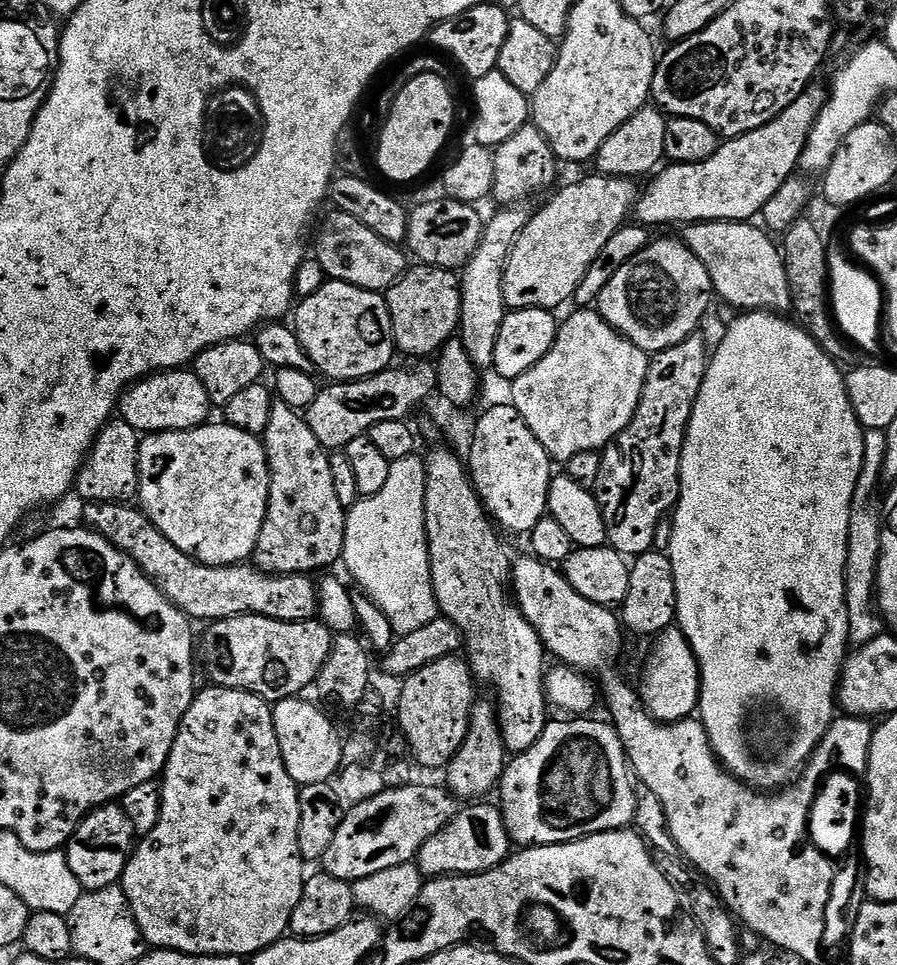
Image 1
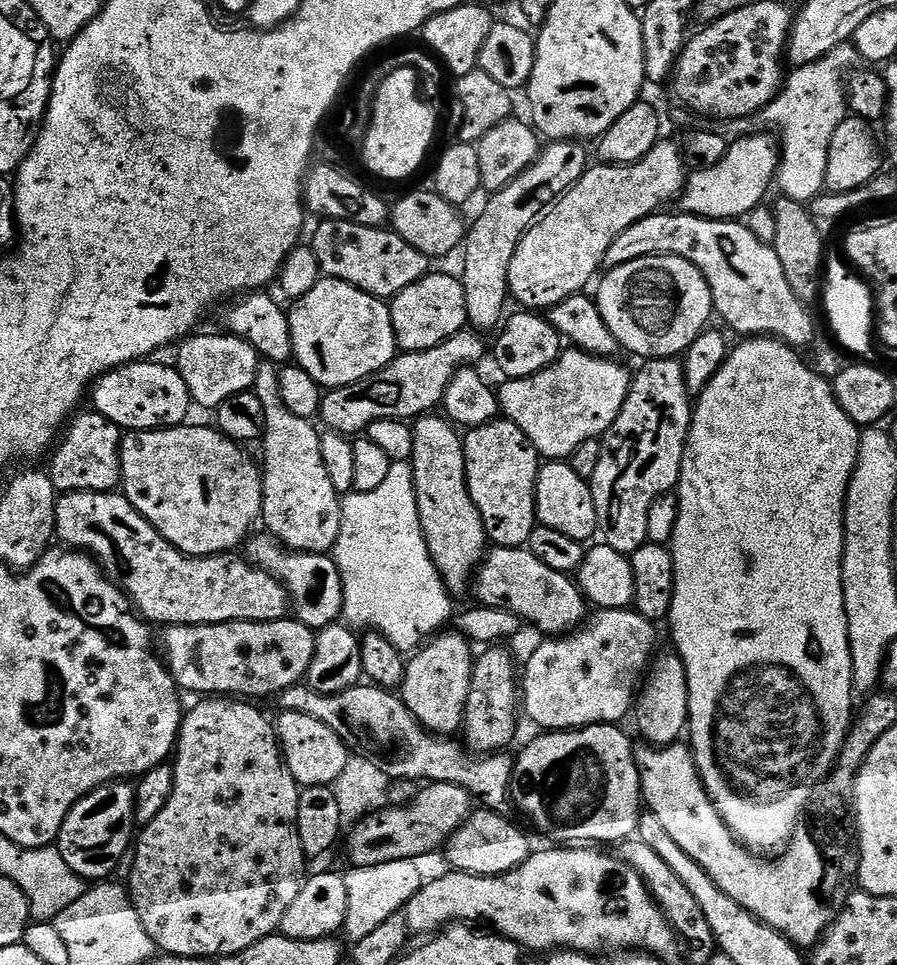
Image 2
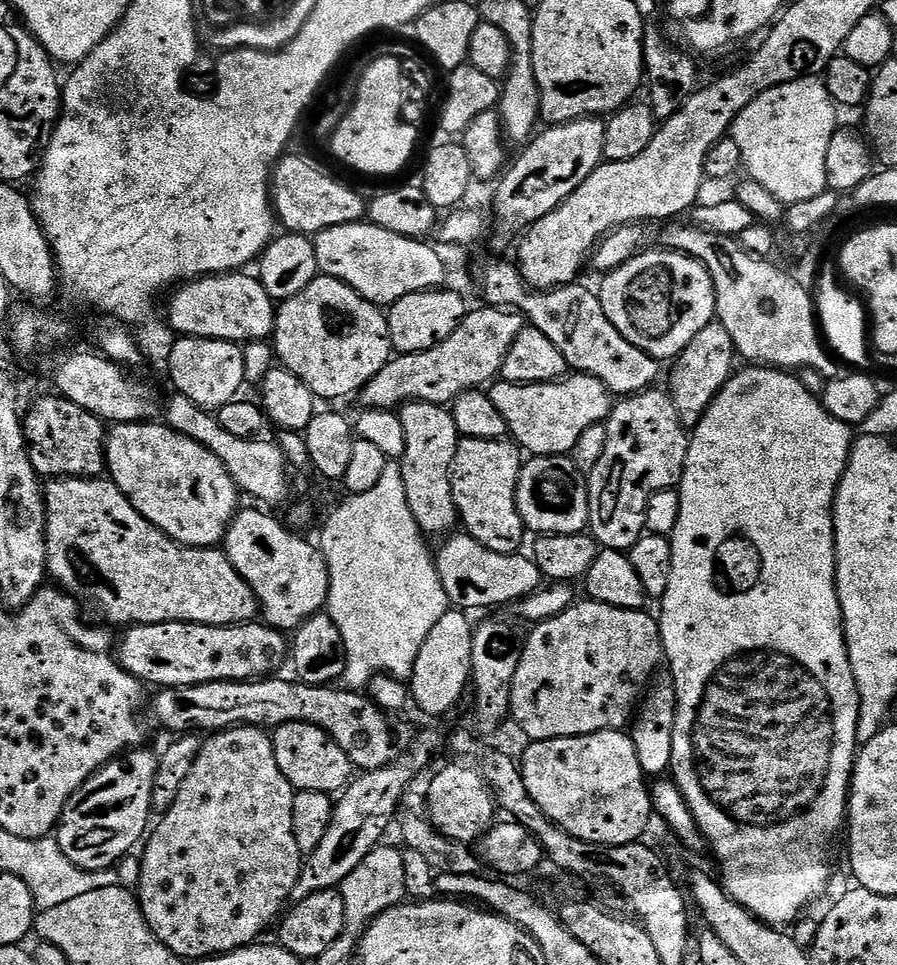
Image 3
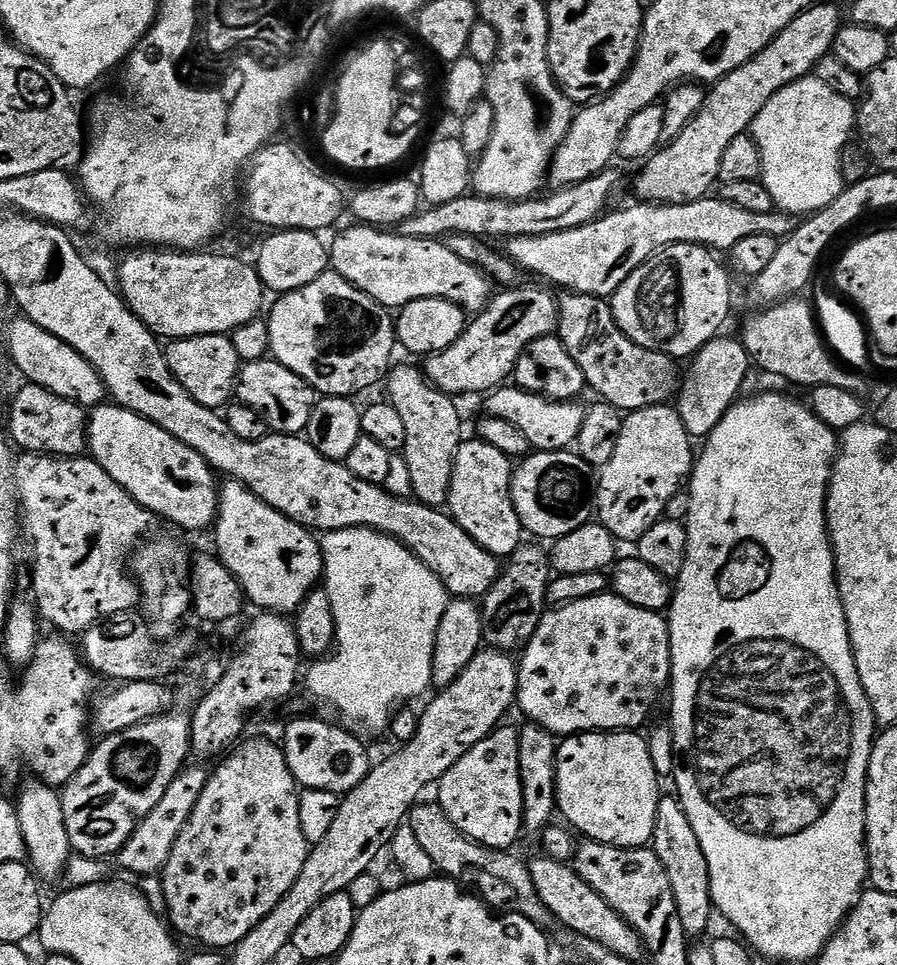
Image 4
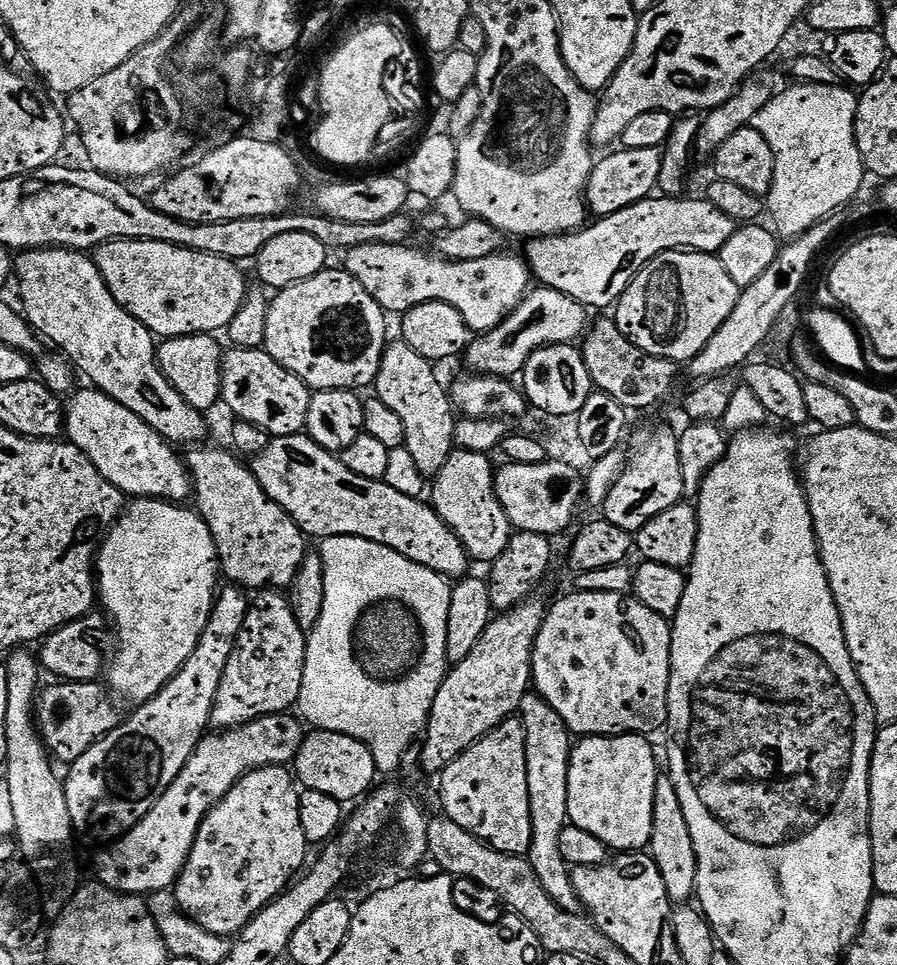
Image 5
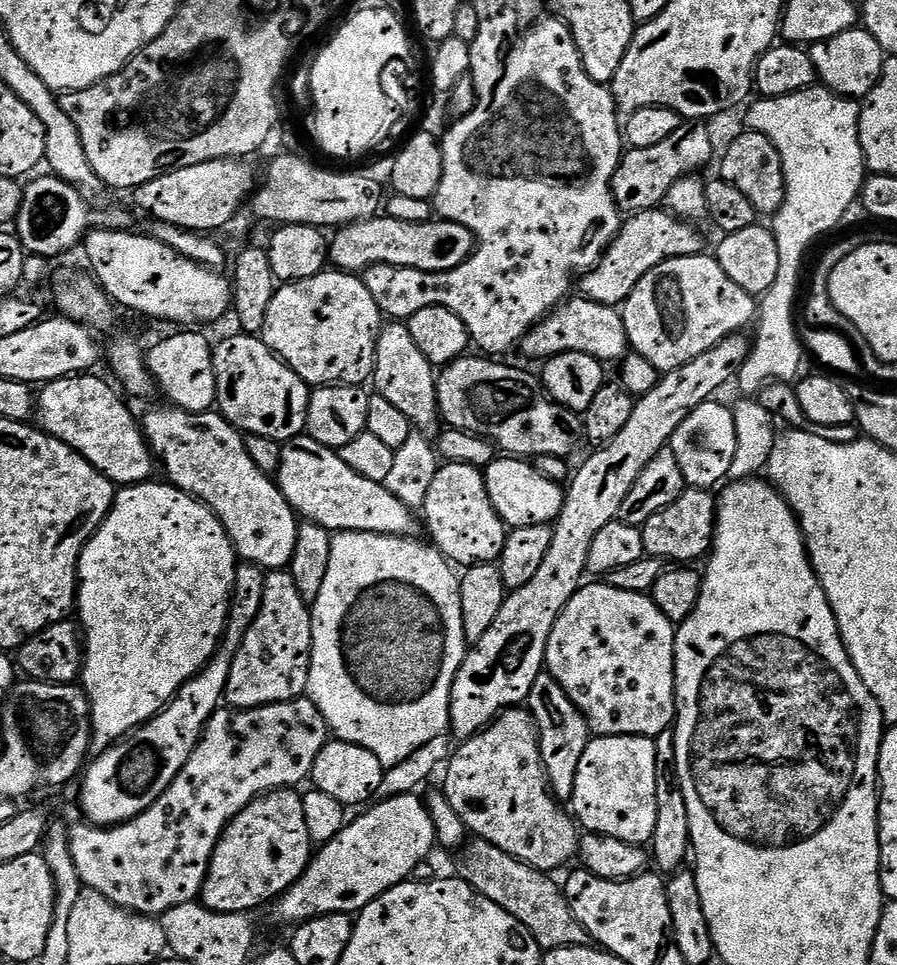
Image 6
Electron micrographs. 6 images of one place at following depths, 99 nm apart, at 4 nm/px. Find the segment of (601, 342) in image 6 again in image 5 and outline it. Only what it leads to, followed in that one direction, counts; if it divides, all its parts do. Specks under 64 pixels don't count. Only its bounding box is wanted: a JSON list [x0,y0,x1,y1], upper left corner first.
[466,287,589,377]

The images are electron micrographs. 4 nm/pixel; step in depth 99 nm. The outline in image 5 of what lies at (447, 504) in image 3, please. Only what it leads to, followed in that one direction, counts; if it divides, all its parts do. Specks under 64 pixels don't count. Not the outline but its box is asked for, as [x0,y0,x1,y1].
[374,342,458,478]

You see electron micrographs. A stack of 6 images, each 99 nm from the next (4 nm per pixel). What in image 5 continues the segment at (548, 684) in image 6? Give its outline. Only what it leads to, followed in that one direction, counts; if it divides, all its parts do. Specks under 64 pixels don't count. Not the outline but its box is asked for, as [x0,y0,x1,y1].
[518,694,582,912]

